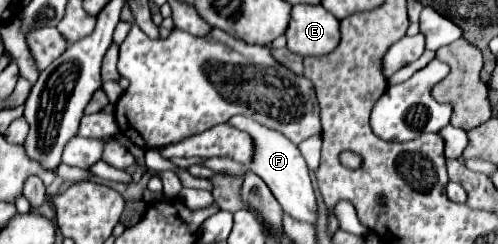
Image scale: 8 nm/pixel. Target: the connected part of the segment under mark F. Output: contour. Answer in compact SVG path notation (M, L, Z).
M233 116L227 120L227 124L239 128L239 130L245 130L253 136L255 158L249 168L265 180L265 184L271 188L273 196L281 204L283 212L289 214L291 218L295 218L297 222L307 222L307 224L315 226L317 224L317 196L315 196L315 190L311 184L309 168L307 168L305 158L301 156L299 148L291 140L287 140L281 132L265 128L249 116Z

